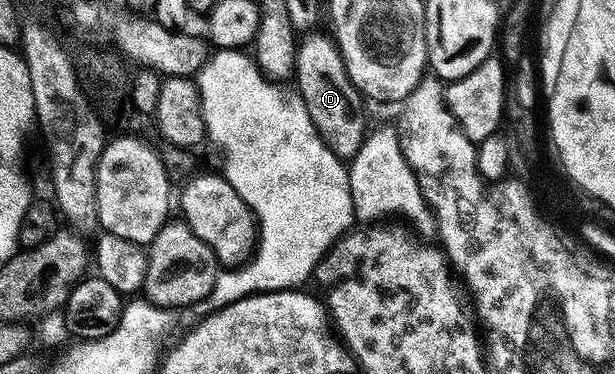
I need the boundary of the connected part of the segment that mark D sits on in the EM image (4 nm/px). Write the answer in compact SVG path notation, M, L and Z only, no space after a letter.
M313 30L300 37L297 45L295 87L301 93L307 111L323 142L342 158L351 158L367 135L363 97L345 69L341 50L332 35Z

